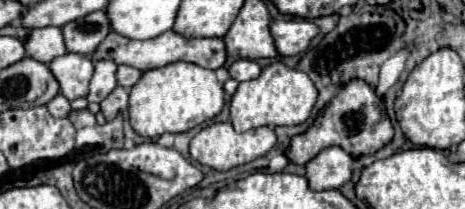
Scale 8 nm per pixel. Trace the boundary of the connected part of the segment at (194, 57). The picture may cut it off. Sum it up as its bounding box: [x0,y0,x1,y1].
[93,30,227,72]

